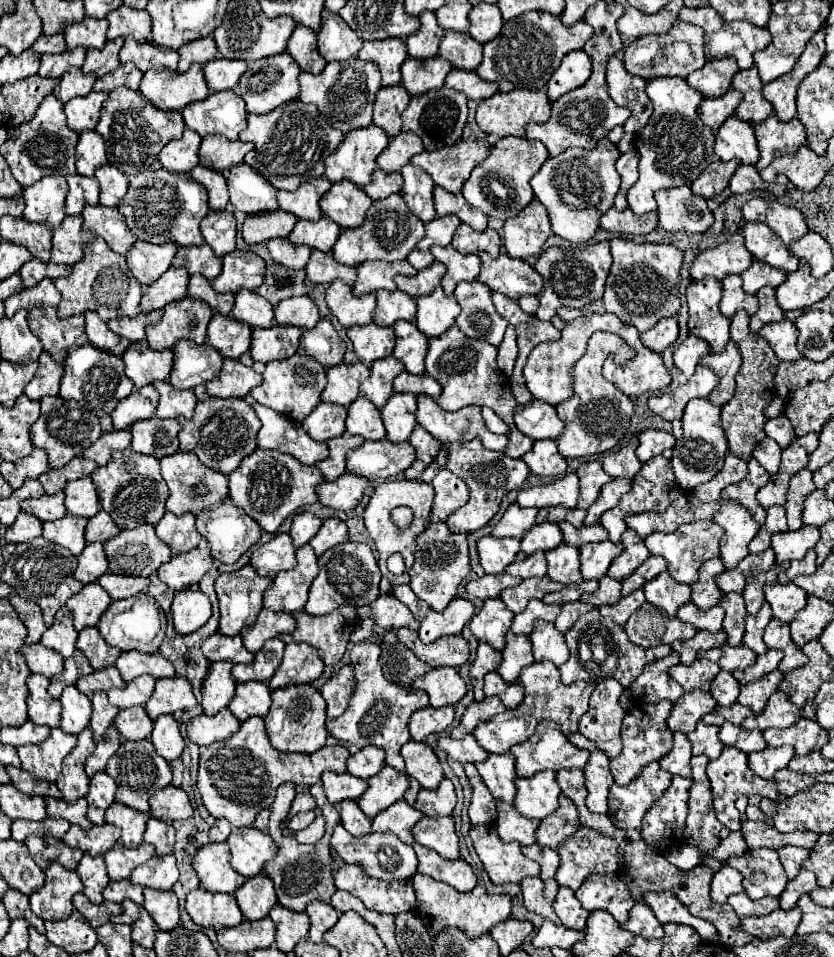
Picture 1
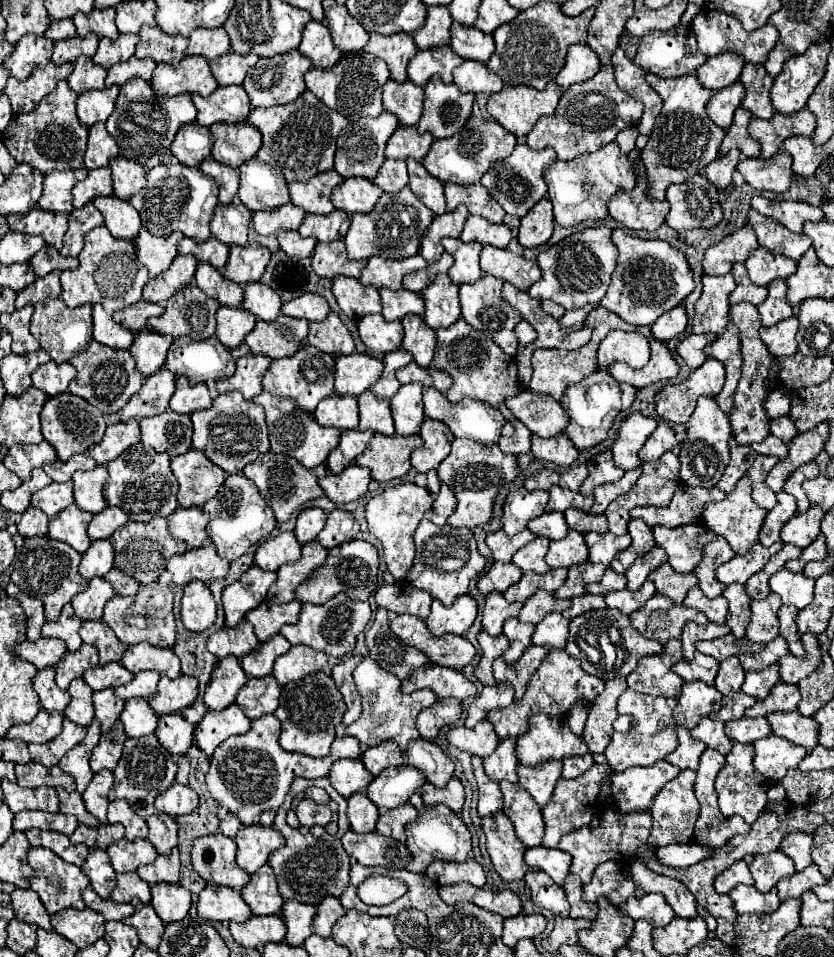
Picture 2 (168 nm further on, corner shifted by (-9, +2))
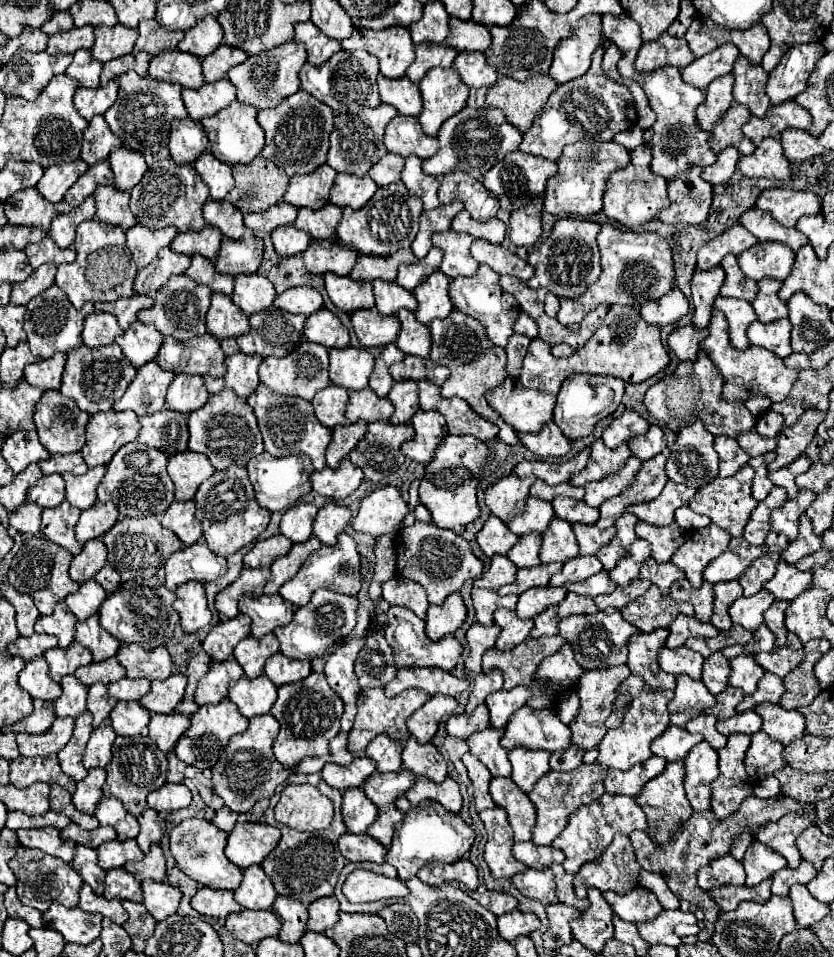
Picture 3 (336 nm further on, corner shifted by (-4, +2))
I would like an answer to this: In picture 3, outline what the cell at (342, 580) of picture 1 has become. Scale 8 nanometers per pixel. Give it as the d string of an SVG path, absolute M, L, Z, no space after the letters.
M340 533L338 543L334 547L320 547L318 551L314 551L308 561L300 567L300 571L280 589L280 595L286 601L292 601L296 607L302 607L310 601L312 593L318 589L328 589L328 591L336 591L336 593L346 593L346 595L356 595L362 587L362 575L360 575L360 553L358 553L358 545L356 541L346 535Z

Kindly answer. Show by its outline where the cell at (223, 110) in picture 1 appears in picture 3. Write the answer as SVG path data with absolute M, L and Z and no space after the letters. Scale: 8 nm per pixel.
M228 79L218 83L204 83L200 89L182 89L182 99L188 109L188 115L194 121L210 117L230 105L236 99L236 89Z

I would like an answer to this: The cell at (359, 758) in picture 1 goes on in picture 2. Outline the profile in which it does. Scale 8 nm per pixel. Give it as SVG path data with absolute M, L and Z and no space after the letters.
M383 741L375 747L369 747L361 759L373 775L379 775L387 767L403 765L403 753L395 741Z

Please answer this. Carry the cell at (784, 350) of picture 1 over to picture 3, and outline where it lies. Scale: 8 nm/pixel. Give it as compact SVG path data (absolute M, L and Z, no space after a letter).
M778 319L778 321L770 321L770 323L754 321L748 327L748 339L752 345L764 347L764 349L768 349L784 359L792 353L790 329L792 329L792 325L788 319Z

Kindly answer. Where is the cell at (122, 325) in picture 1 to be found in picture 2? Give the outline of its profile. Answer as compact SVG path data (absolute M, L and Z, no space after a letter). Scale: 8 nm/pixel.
M139 301L127 309L121 309L121 311L115 311L113 313L113 319L121 325L125 325L127 329L131 329L133 333L141 331L145 325L147 325L147 317L153 317L153 315L161 315L165 309L165 305L161 303L149 303L149 301Z

